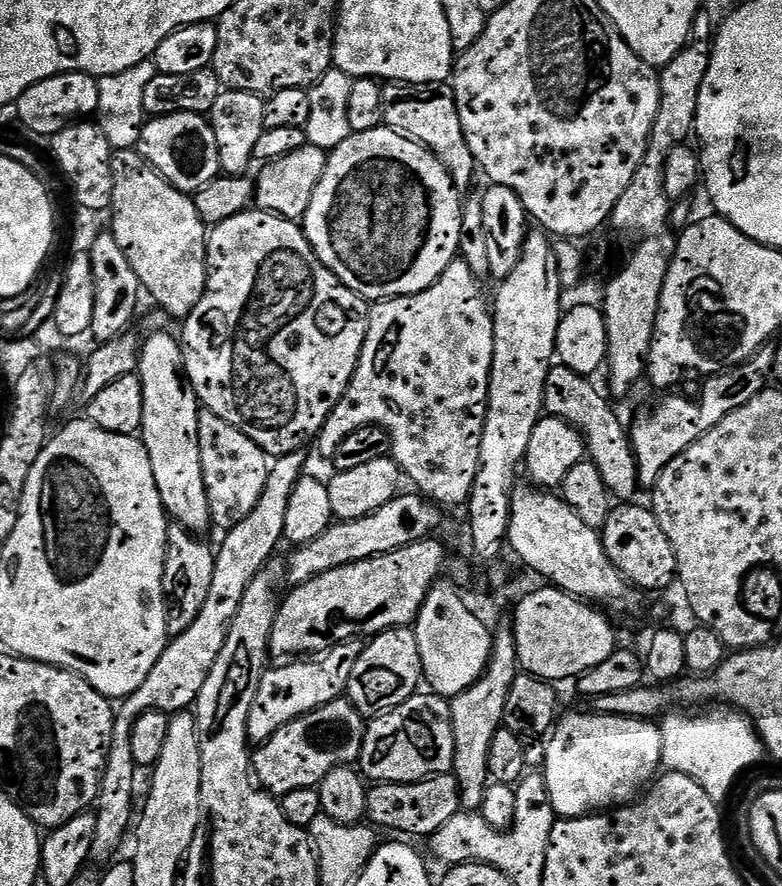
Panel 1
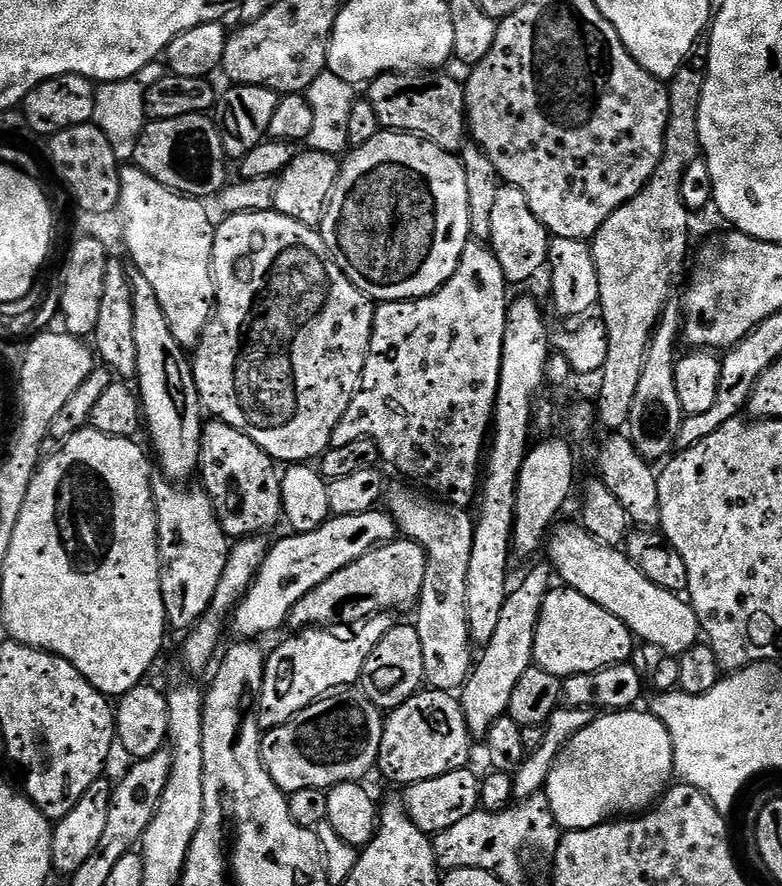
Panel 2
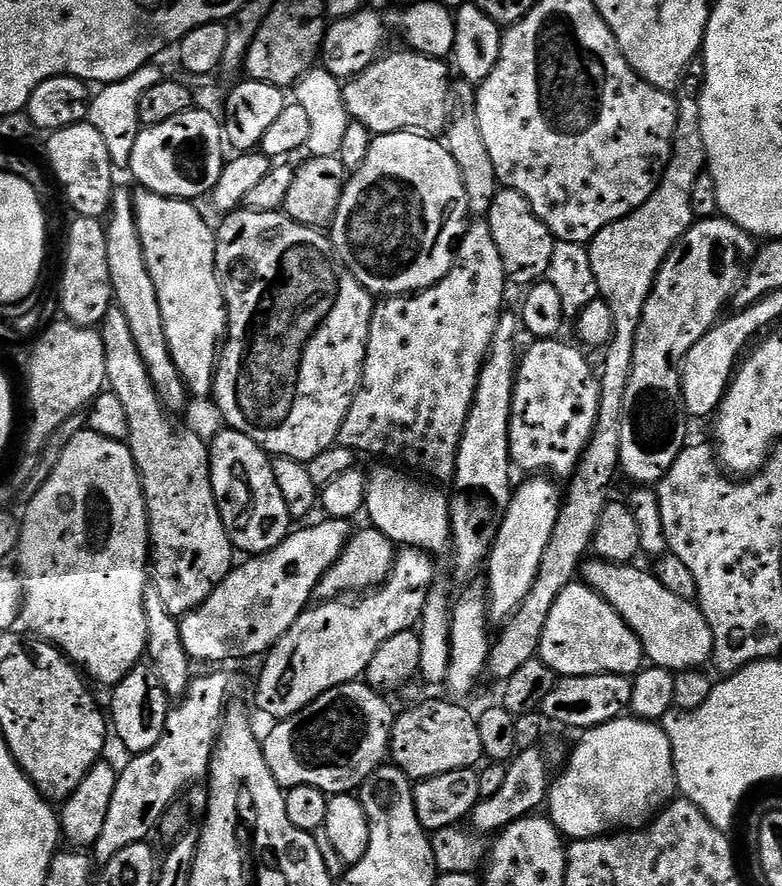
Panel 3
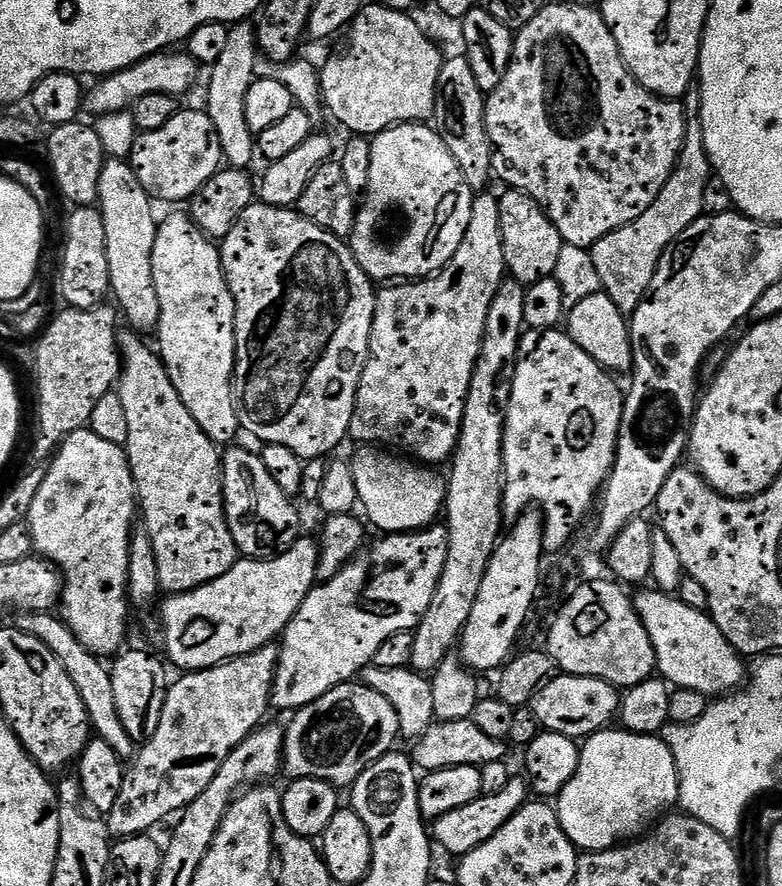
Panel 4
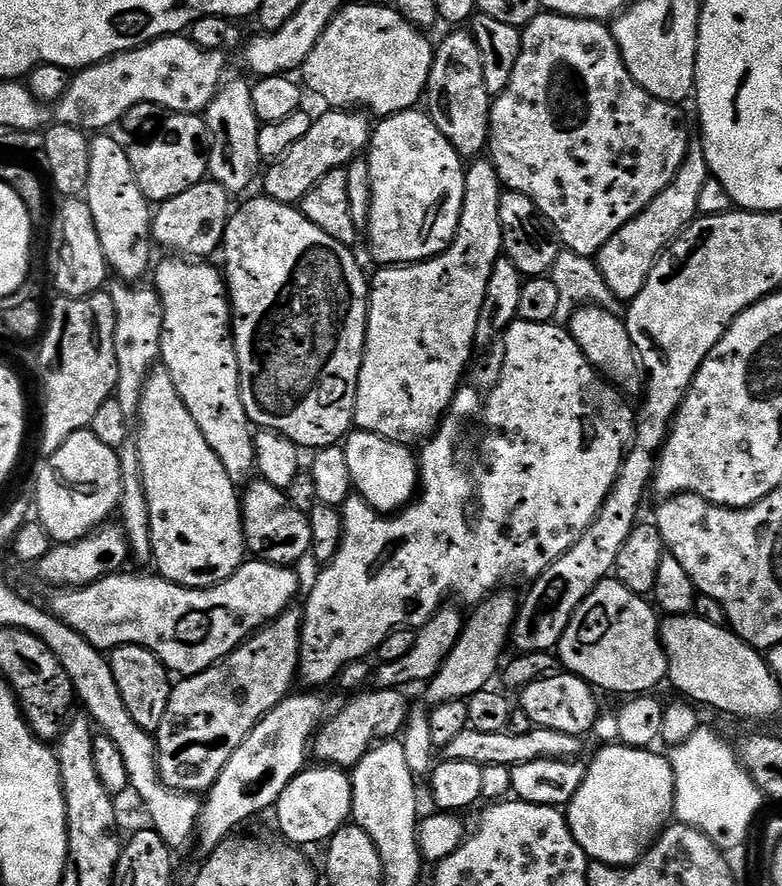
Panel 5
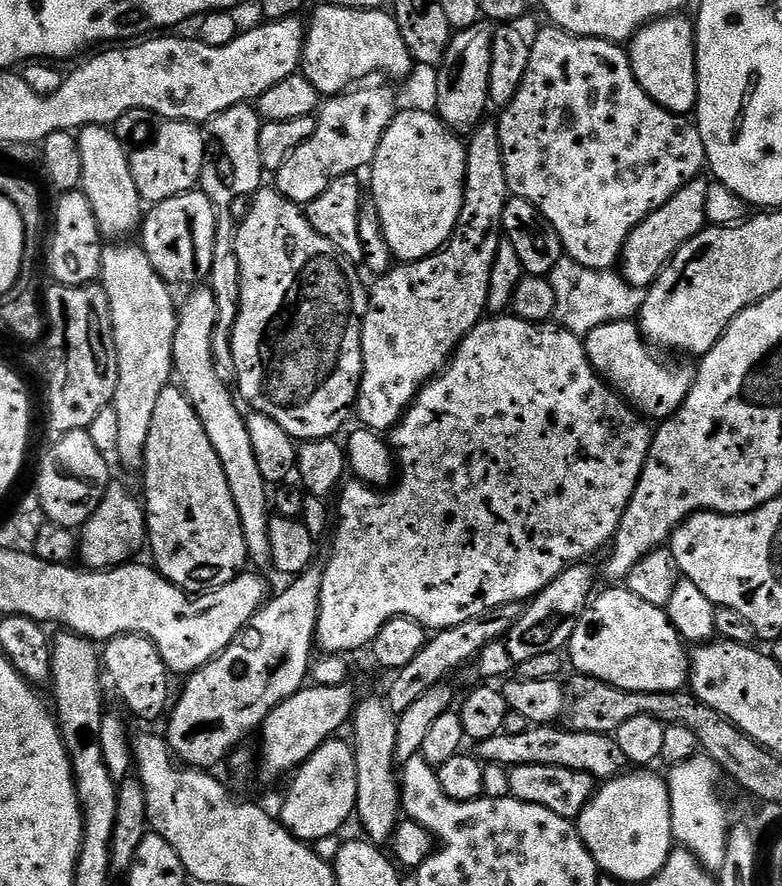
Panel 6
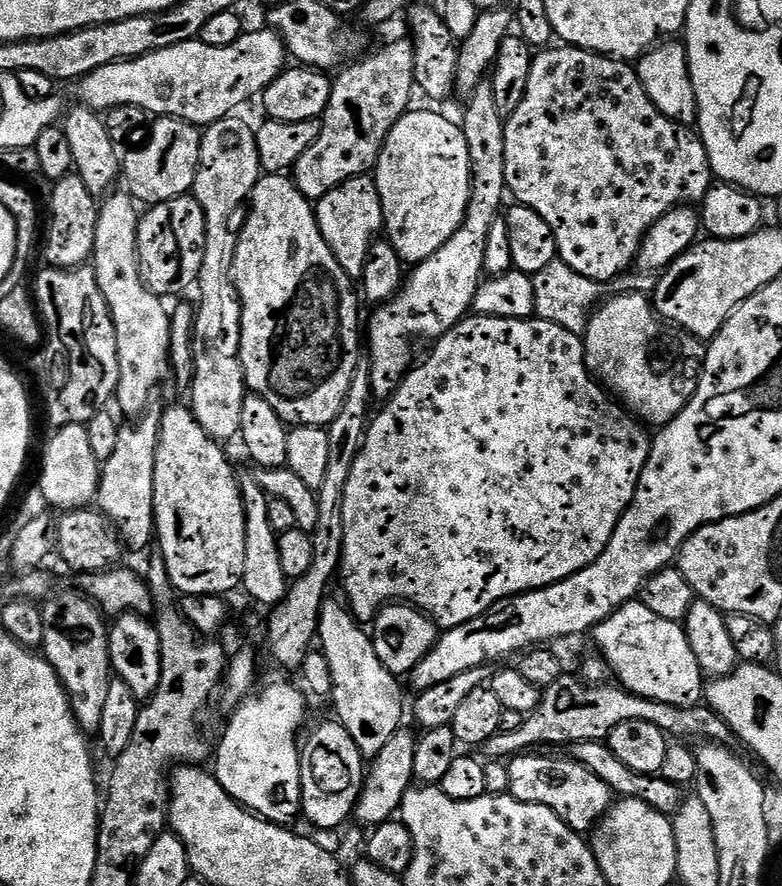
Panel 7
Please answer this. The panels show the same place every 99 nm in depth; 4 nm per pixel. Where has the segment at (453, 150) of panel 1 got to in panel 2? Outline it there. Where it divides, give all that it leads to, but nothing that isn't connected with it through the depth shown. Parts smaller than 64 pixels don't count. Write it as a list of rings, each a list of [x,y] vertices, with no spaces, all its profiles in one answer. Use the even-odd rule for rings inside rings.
[[[436,70],[427,74],[390,72],[367,85],[366,98],[374,106],[374,114],[378,114],[381,129],[407,132],[456,154],[466,144],[464,89],[459,79],[440,75],[444,74]]]

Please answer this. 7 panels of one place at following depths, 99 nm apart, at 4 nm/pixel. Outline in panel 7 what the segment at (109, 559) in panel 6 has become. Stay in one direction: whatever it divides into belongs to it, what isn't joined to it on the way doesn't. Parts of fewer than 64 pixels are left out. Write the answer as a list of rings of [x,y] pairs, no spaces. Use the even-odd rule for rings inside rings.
[[[152,406],[135,422],[125,423],[118,434],[118,447],[108,460],[103,461],[100,469],[100,488],[95,503],[99,511],[112,521],[127,547],[129,544],[132,548],[144,548],[154,540],[154,470],[161,415],[161,409]]]

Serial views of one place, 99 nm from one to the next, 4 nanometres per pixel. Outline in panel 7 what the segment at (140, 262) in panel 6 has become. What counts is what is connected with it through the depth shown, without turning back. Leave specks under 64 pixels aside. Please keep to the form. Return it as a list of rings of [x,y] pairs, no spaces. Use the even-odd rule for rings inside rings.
[[[127,191],[115,192],[105,195],[99,205],[98,234],[90,264],[96,269],[98,290],[102,290],[102,298],[106,298],[108,303],[118,342],[118,386],[116,387],[114,404],[115,407],[120,407],[128,415],[128,418],[139,418],[148,411],[153,403],[152,395],[155,394],[156,387],[163,382],[164,375],[167,377],[170,372],[172,317],[169,305],[164,305],[167,303],[150,291],[140,273],[138,226],[142,215],[141,209],[138,207],[137,201],[133,200]]]

